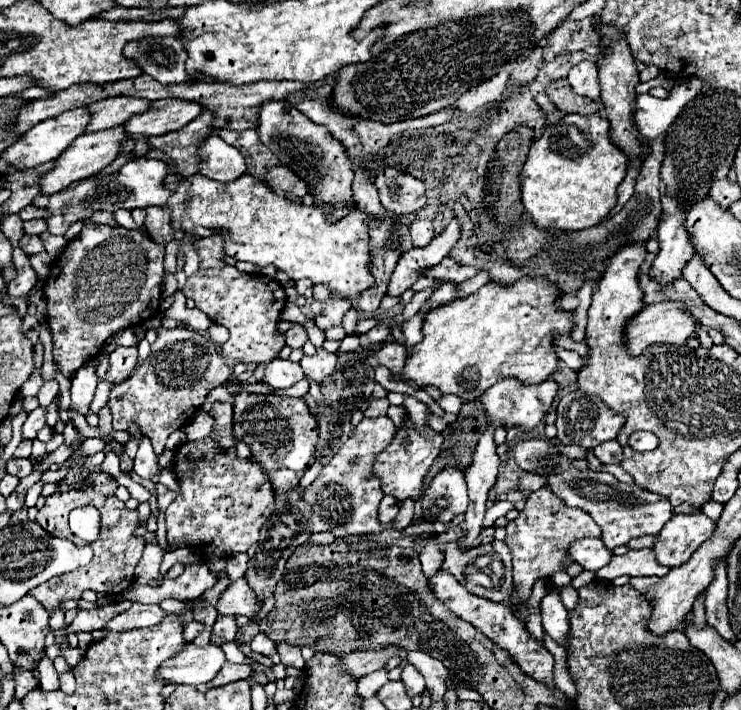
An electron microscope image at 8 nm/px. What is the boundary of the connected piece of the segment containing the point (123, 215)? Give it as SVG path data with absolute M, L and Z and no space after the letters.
M121 209L121 213L113 213L113 214L114 214L114 218L118 222L118 224L123 226L124 228L126 228L128 230L130 230L130 229L140 230L145 233L148 233L148 231L144 225L139 226L134 222L130 211Z

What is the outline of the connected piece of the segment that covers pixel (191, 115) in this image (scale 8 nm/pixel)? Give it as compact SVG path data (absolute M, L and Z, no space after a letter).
M154 100L148 110L134 114L124 122L126 132L144 136L162 136L184 128L188 122L202 114L202 106L184 100Z

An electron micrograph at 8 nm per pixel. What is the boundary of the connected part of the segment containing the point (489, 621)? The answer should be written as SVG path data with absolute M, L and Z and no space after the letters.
M442 570L430 578L430 588L456 616L470 622L484 636L488 636L496 646L504 648L528 678L532 678L540 684L546 684L548 688L556 686L554 684L554 656L544 648L544 644L540 640L536 640L526 630L526 624L522 624L522 620L518 620L518 616L514 616L514 608L510 608L508 604L496 604L486 598L478 598L478 596L470 594L452 574L442 572Z

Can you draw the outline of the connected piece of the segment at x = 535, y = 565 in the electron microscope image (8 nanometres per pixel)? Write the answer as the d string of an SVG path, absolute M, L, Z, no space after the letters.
M540 488L538 492L532 492L526 500L526 508L520 512L516 520L512 520L506 526L506 544L512 550L512 564L514 564L514 584L516 590L512 596L518 596L526 600L532 594L532 586L538 578L548 580L550 574L556 570L564 570L564 564L572 564L572 558L568 554L568 544L586 538L586 536L600 536L602 530L598 524L582 510L568 508L558 496L554 496L548 488Z

